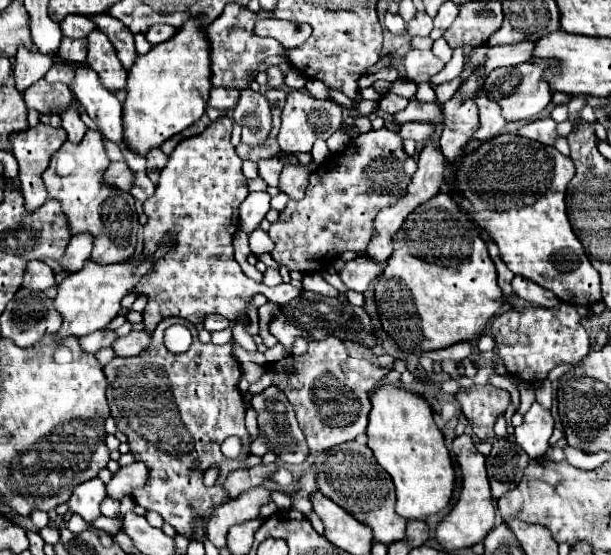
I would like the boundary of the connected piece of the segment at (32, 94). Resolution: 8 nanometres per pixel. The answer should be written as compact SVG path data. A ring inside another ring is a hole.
M43 78L29 86L23 94L27 108L35 108L39 114L61 114L65 106L71 102L73 94L65 84L49 84Z

